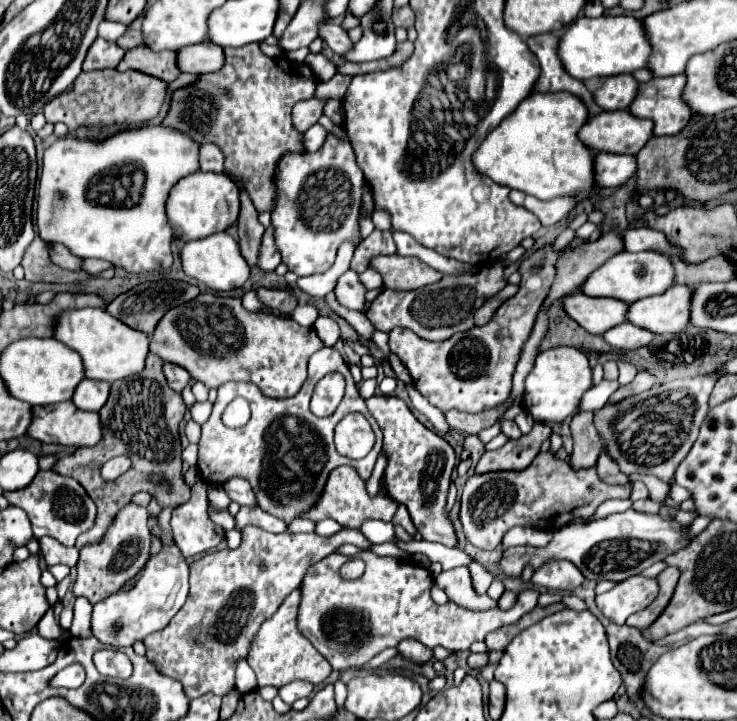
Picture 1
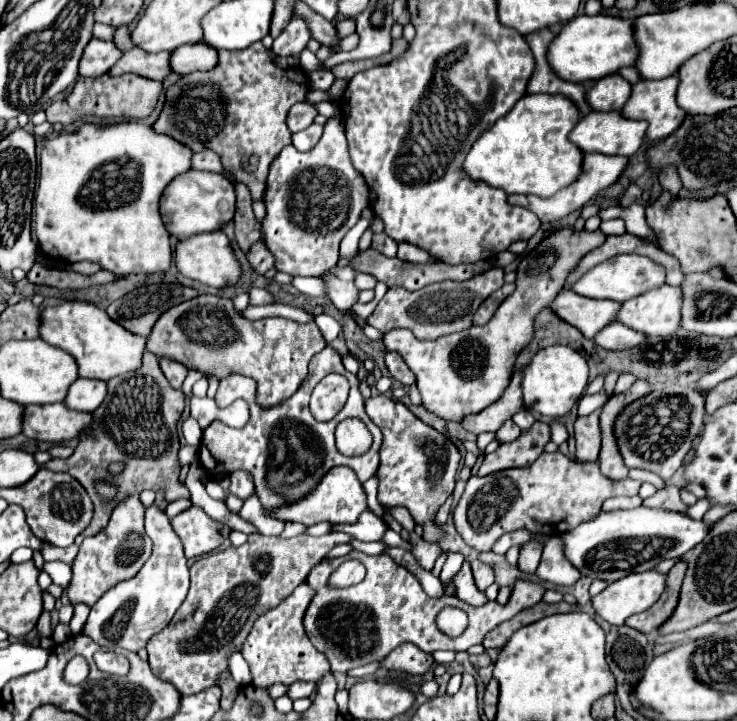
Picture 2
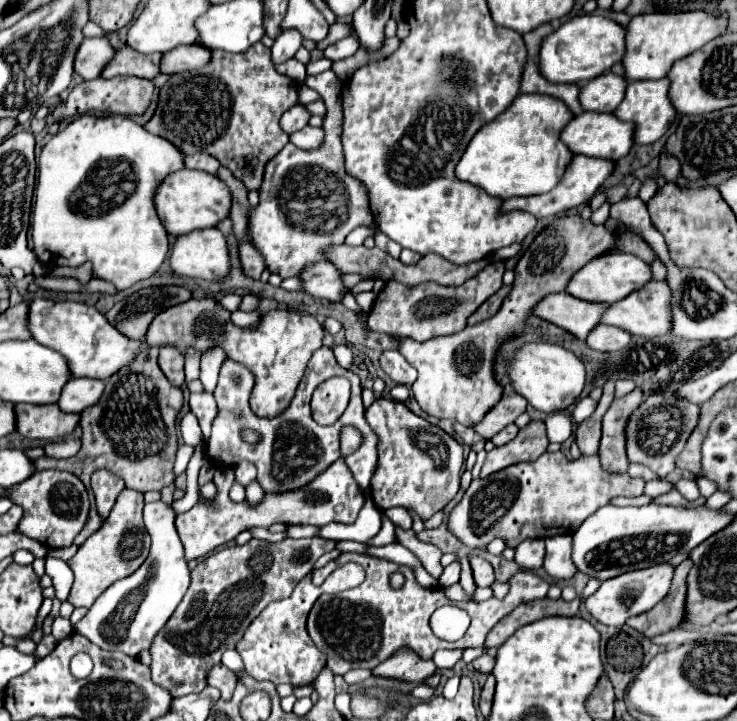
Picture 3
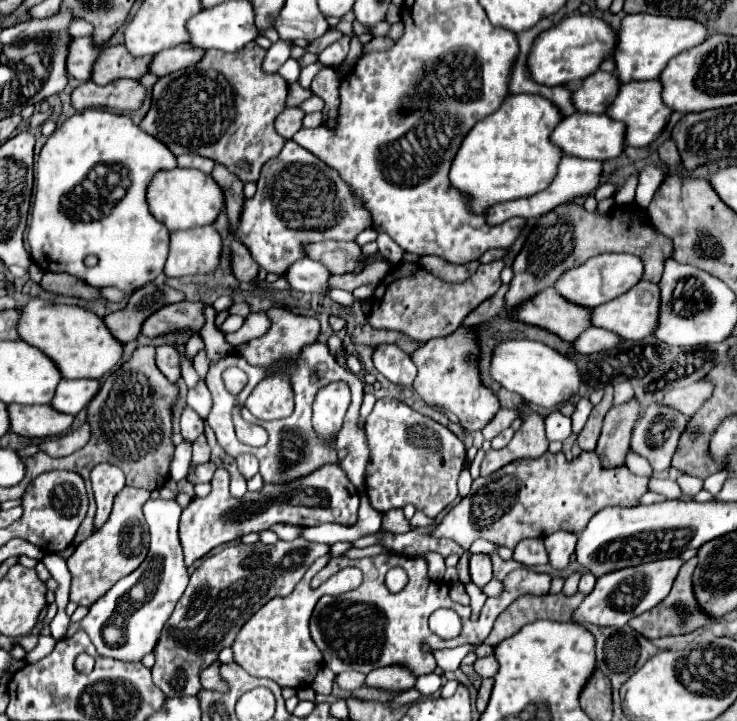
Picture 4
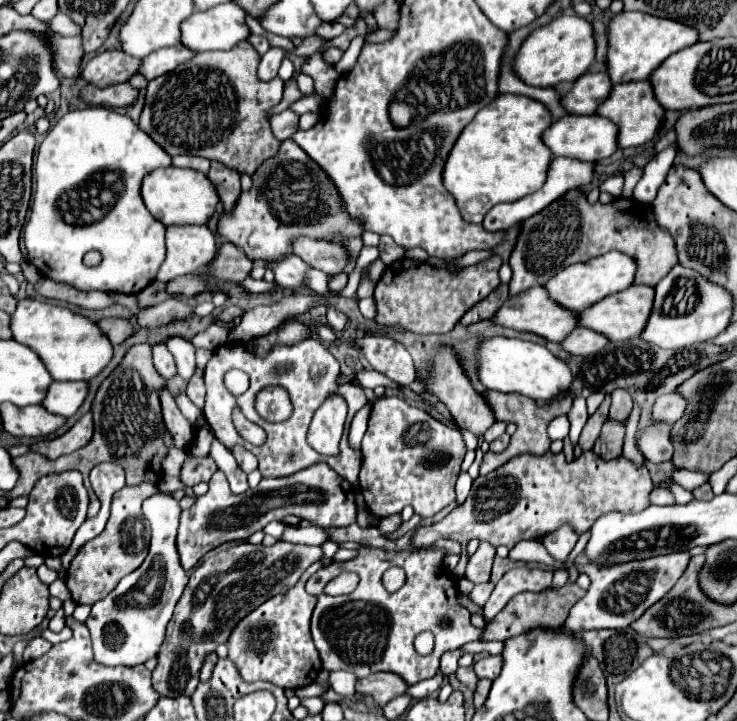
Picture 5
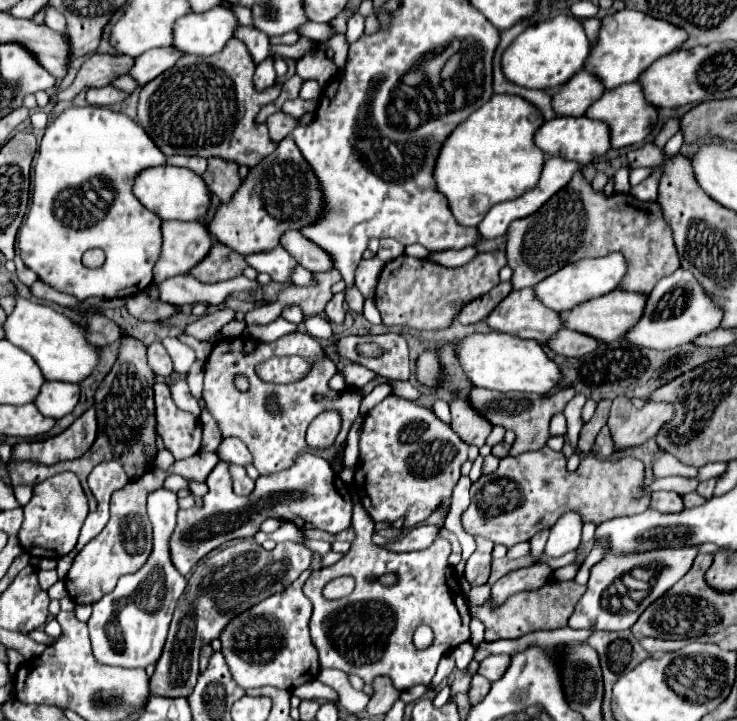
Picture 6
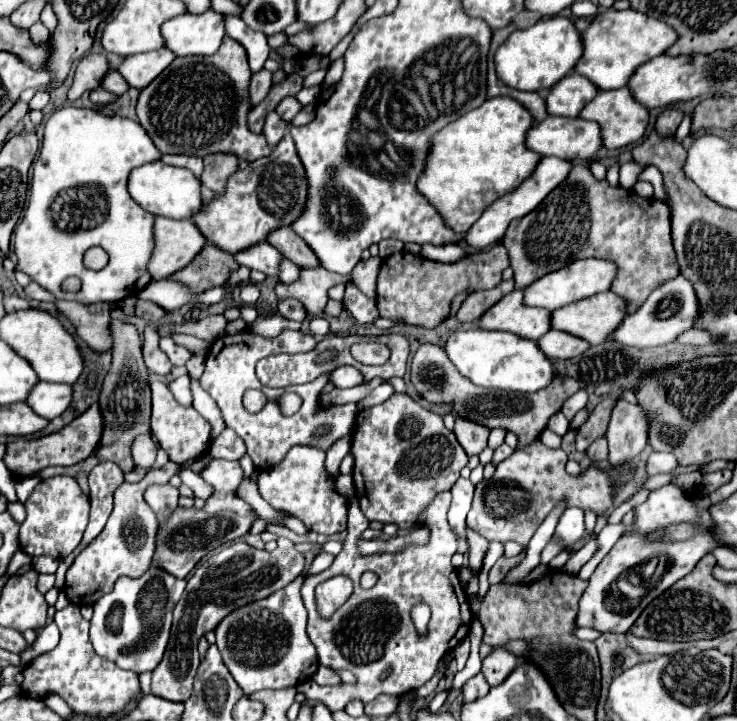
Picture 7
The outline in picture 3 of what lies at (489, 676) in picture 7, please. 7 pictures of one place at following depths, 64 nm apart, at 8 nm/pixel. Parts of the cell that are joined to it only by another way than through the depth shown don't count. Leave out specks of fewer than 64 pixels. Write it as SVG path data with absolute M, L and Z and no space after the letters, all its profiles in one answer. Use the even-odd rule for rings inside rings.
M482 654L480 658L476 658L476 660L472 662L472 666L474 666L478 672L492 672L492 668L494 668L494 658L488 656L488 654Z

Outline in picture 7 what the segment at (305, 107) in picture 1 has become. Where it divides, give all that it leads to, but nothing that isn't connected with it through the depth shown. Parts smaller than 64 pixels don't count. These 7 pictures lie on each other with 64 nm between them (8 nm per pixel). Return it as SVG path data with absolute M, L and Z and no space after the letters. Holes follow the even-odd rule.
M270 112L266 116L266 124L264 124L264 136L266 136L268 144L274 148L282 140L282 136L286 134L288 128L290 128L290 124L286 124L276 112Z

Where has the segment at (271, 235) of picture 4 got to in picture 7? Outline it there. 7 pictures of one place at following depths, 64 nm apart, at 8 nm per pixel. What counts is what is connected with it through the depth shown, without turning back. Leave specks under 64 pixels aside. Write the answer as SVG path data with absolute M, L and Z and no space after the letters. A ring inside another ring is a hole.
M286 134L270 156L254 160L246 170L238 170L228 182L226 192L216 196L192 220L212 244L236 254L260 242L268 242L272 230L292 226L306 210L306 204L308 178L294 148L294 140Z

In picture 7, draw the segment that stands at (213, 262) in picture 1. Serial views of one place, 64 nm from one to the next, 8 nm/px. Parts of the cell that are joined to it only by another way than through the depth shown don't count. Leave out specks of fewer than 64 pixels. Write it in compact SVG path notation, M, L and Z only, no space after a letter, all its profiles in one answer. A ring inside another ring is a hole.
M160 216L156 218L154 232L156 248L148 264L154 280L168 278L186 268L208 242L192 220L168 220Z

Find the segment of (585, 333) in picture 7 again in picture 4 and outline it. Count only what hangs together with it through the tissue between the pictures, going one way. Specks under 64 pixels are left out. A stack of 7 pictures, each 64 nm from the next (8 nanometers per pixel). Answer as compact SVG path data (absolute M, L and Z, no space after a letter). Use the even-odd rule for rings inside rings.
M646 280L636 284L636 288L628 290L624 296L610 300L608 304L602 304L600 308L592 310L594 326L612 330L626 340L642 340L646 336L652 336L658 328L658 320L660 320L660 286Z

